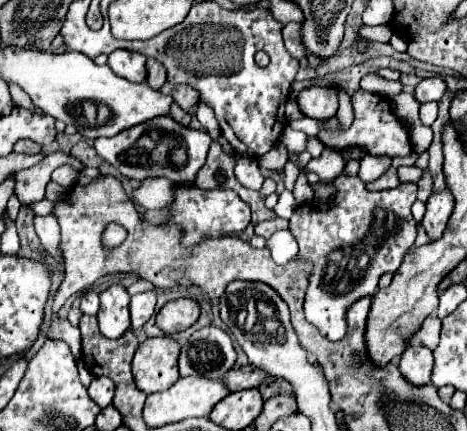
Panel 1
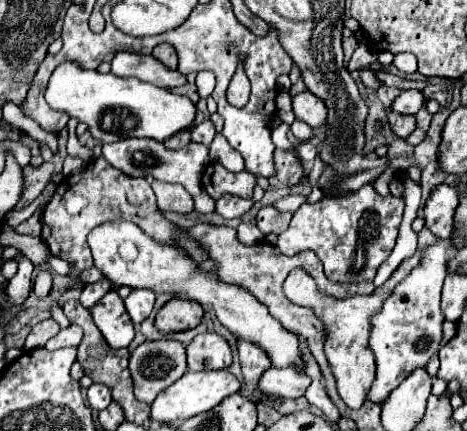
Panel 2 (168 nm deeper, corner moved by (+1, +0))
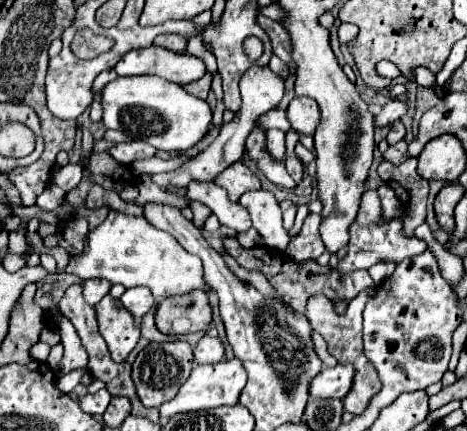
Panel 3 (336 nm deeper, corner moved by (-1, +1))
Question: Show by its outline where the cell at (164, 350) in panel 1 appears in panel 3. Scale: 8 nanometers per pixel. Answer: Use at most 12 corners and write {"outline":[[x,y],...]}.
{"outline":[[185,341],[149,343],[133,363],[145,407],[173,399],[193,369]]}

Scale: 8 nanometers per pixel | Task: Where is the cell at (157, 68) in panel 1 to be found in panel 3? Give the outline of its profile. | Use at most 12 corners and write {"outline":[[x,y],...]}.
{"outline":[[159,35],[155,45],[173,53],[183,53],[187,47],[181,35]]}

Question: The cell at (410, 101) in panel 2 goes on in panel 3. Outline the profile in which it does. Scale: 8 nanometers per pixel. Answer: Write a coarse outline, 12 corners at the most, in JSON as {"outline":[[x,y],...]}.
{"outline":[[389,101],[375,125],[391,125],[401,119],[409,105],[405,101]]}

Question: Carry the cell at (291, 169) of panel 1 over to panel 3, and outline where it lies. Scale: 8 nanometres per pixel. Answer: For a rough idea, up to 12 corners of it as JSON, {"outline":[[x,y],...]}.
{"outline":[[255,228],[238,233],[241,246],[252,248],[260,240]]}

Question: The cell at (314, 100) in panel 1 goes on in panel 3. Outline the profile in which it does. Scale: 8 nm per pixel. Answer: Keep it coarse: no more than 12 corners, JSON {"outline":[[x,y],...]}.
{"outline":[[295,97],[287,107],[291,127],[313,135],[321,119],[319,105]]}

